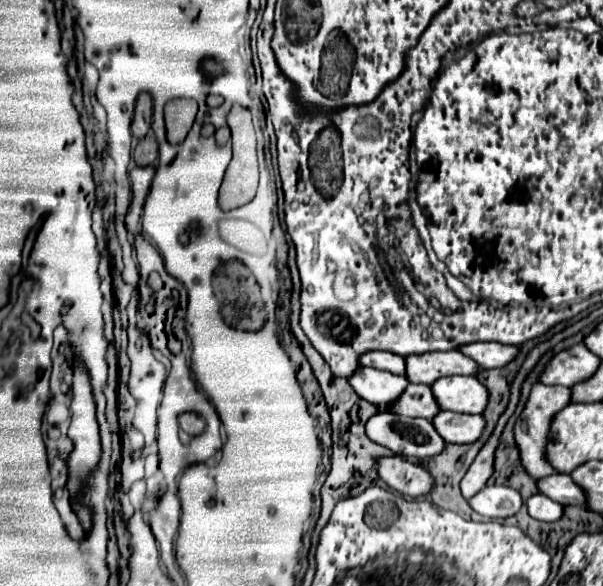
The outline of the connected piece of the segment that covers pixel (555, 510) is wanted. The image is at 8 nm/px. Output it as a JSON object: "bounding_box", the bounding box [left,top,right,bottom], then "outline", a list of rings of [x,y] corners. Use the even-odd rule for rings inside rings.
{"bounding_box":[526,493,564,523],"outline":[[[540,493],[532,495],[532,497],[526,501],[526,505],[528,505],[528,515],[530,515],[530,517],[534,517],[534,519],[538,519],[538,521],[548,521],[548,523],[560,519],[562,509],[564,509],[560,503],[554,503],[552,499],[548,499],[548,497],[540,495]]]}

